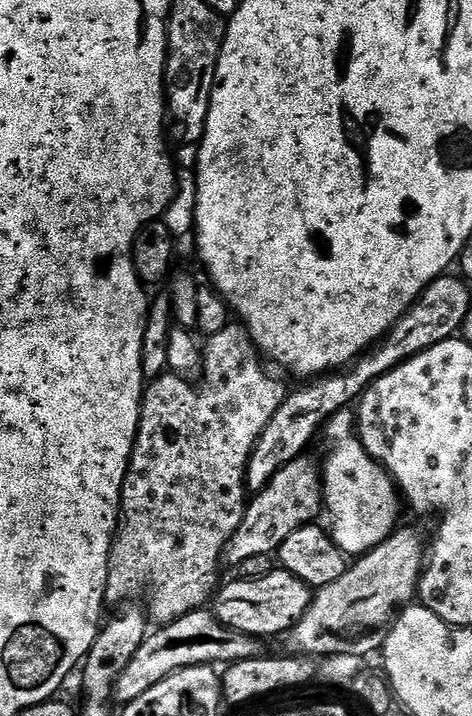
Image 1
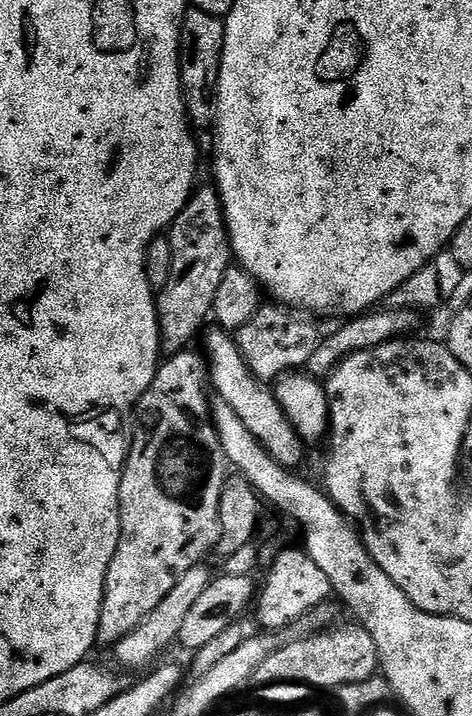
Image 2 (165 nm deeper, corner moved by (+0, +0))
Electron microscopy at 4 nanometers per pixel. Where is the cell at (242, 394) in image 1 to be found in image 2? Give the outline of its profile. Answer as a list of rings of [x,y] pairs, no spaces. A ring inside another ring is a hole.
[[[268,302],[235,333],[235,337],[252,373],[262,382],[275,382],[290,372],[307,369],[322,339],[322,331],[315,322],[311,315],[297,309]]]

